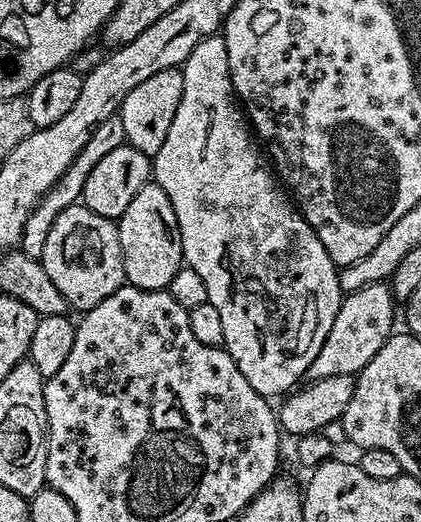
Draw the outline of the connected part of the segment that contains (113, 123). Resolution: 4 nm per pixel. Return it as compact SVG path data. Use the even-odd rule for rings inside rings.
M117 113L108 116L103 123L91 132L88 142L84 144L84 148L80 149L79 154L72 160L72 164L68 165L67 171L39 199L37 205L29 211L27 220L23 224L23 234L18 243L18 248L26 256L41 259L44 252L44 244L48 241L48 232L52 232L52 224L56 220L56 216L60 216L60 212L64 212L64 208L79 205L84 192L84 184L88 180L88 175L92 173L92 168L96 168L96 164L100 164L100 160L104 160L104 156L108 156L108 152L112 152L114 149L124 145L127 145L127 140L124 136L124 124Z

